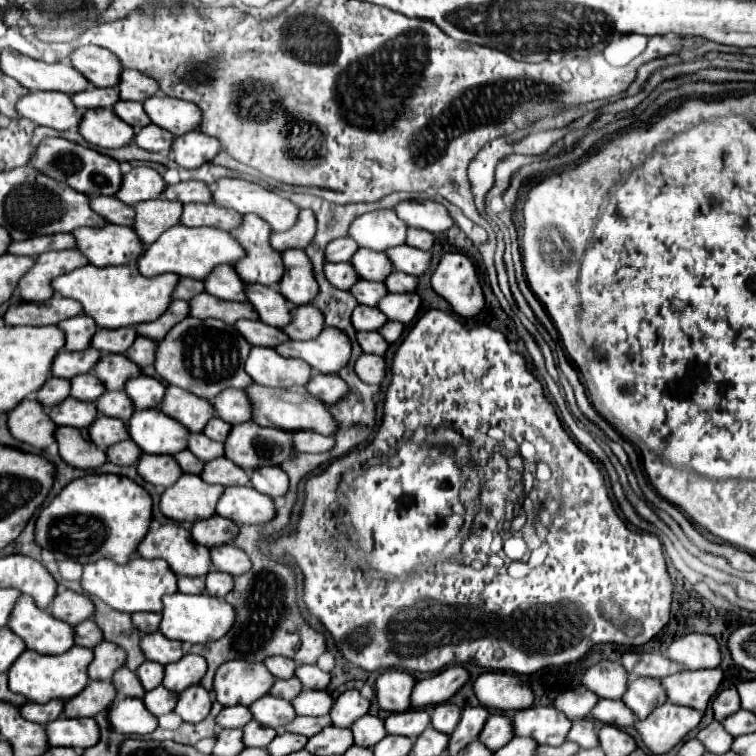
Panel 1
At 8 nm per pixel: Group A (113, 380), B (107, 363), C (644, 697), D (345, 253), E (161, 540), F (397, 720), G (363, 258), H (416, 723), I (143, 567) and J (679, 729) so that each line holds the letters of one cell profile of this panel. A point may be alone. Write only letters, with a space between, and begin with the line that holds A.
A B
C
D
E
F H
G
I
J

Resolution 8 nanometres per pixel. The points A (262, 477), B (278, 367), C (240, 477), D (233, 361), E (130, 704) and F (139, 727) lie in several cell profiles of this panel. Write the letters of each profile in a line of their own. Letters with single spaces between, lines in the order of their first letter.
A
B
C
D
E F

